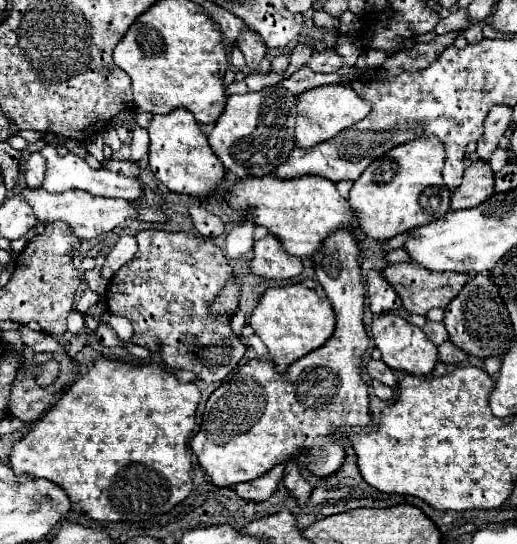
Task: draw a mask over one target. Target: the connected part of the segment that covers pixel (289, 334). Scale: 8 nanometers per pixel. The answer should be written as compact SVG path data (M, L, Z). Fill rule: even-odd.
M289 284L283 288L269 288L253 310L249 324L269 348L277 372L283 374L295 360L321 348L331 338L335 330L335 312L325 296L319 296L303 284Z

